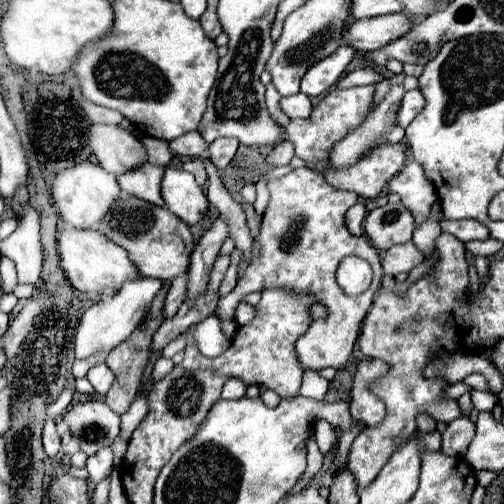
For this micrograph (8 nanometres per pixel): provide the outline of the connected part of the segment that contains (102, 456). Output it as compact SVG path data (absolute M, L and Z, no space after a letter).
M103 448L97 454L89 456L87 460L87 470L89 470L89 478L97 484L99 480L103 480L113 468L113 452L111 448Z

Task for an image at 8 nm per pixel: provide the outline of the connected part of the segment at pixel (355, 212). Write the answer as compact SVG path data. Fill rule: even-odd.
M356 203L347 211L345 215L345 222L351 234L356 236L364 235L363 222L366 213L365 205L362 203Z

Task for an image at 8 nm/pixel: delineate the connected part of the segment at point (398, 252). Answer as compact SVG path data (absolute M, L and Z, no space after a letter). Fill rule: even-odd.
M407 242L407 244L399 244L399 246L389 248L383 254L381 266L387 276L395 276L399 272L409 272L419 262L423 262L423 254L413 246L413 242Z

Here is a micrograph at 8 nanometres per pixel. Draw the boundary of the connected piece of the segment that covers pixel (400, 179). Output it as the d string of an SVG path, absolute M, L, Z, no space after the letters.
M417 162L407 164L389 182L389 192L401 194L401 202L413 214L417 226L423 224L423 220L429 218L431 206L437 200L437 192L435 192L433 182L427 180L421 164L417 164Z

